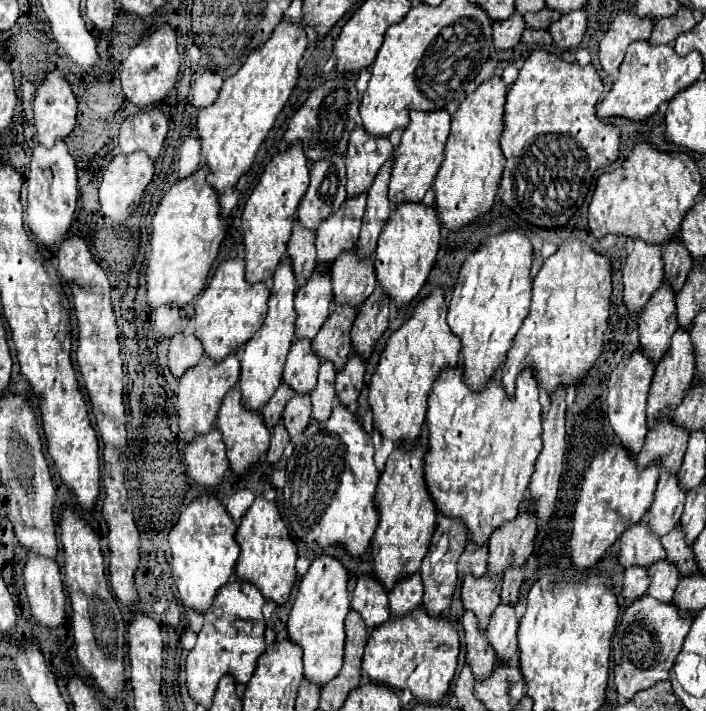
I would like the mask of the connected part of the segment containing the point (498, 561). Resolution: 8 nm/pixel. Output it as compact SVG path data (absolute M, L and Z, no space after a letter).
M525 502L517 514L515 520L511 522L505 522L501 528L497 528L497 532L489 538L489 558L487 558L487 574L491 576L503 576L505 568L509 566L525 566L527 558L531 556L533 552L533 540L535 540L535 534L537 534L537 528L535 528L535 516L525 512L525 506L529 502Z

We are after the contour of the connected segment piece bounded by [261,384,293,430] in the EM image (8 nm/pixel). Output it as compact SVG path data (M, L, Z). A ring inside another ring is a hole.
M281 384L277 388L277 392L273 394L273 398L269 400L269 404L261 410L261 416L263 416L263 422L265 426L271 430L283 416L283 410L287 406L287 402L293 398L293 392L289 392L289 386L287 384Z

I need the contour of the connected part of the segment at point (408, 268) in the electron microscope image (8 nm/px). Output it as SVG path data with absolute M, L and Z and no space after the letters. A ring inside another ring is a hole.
M405 202L397 206L395 212L391 212L391 218L379 238L373 266L379 286L387 292L387 296L391 298L391 302L395 302L399 310L407 308L427 282L427 276L435 264L435 256L439 250L439 230L441 226L435 208L425 208L421 202Z

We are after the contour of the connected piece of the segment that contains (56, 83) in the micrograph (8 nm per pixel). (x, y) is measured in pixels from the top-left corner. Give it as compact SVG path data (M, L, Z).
M51 70L35 92L33 100L37 138L51 148L55 140L67 138L75 128L77 100L71 84L59 70Z

